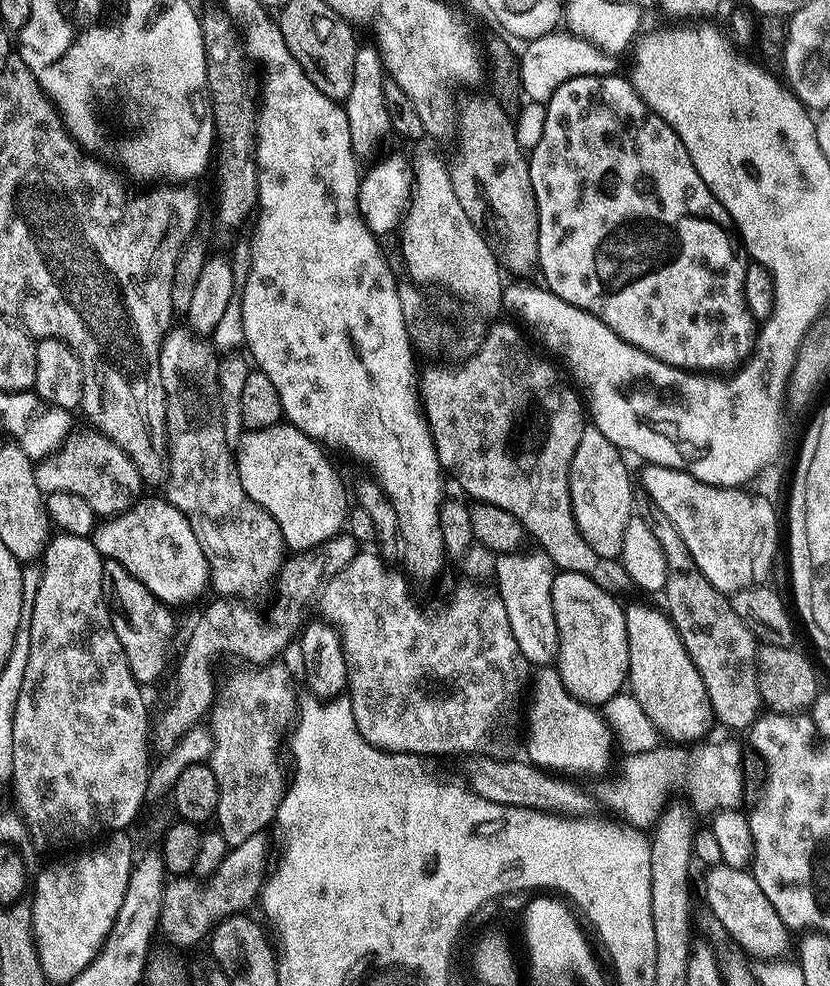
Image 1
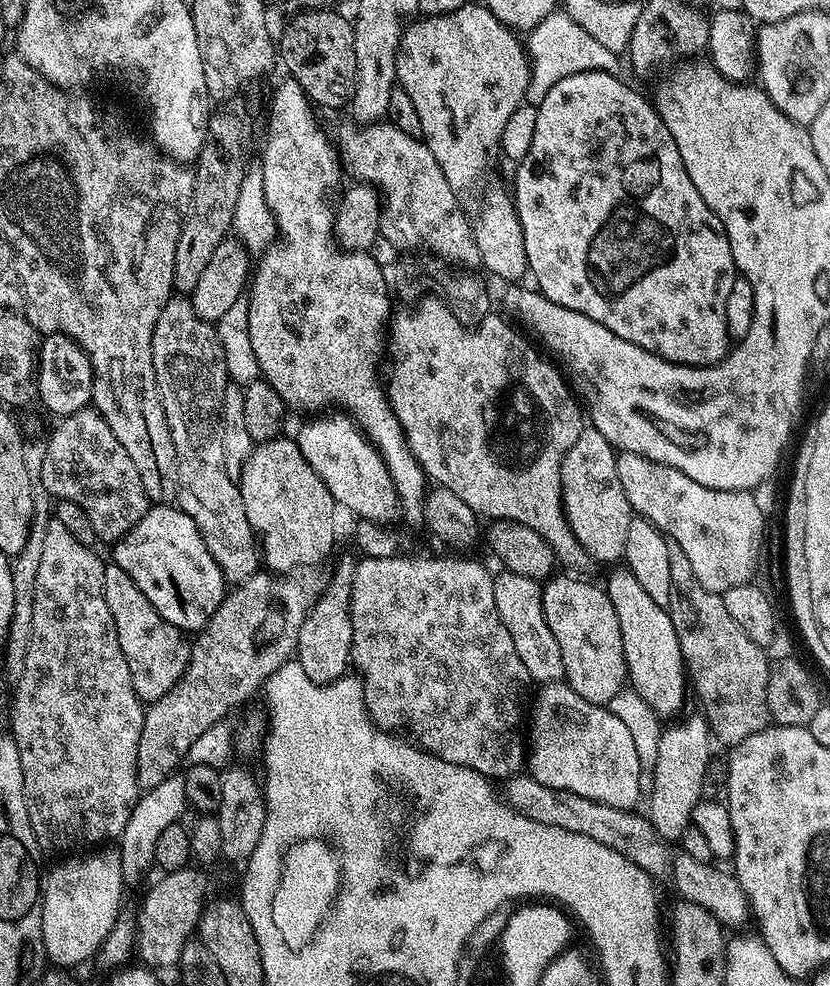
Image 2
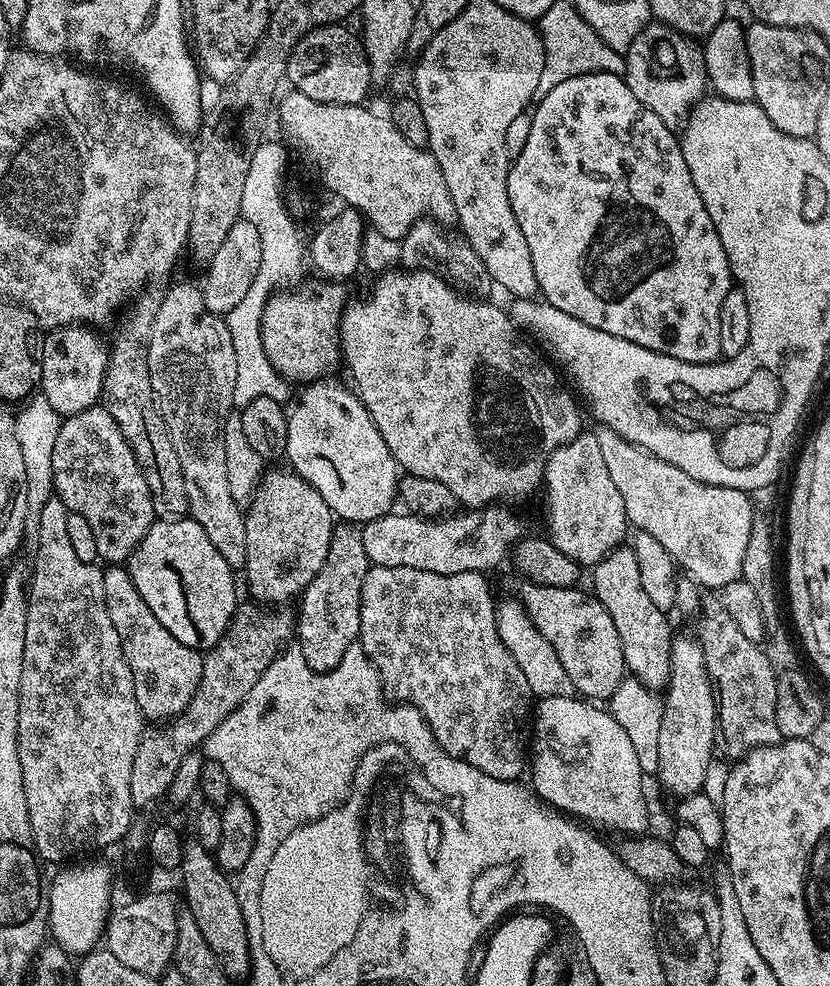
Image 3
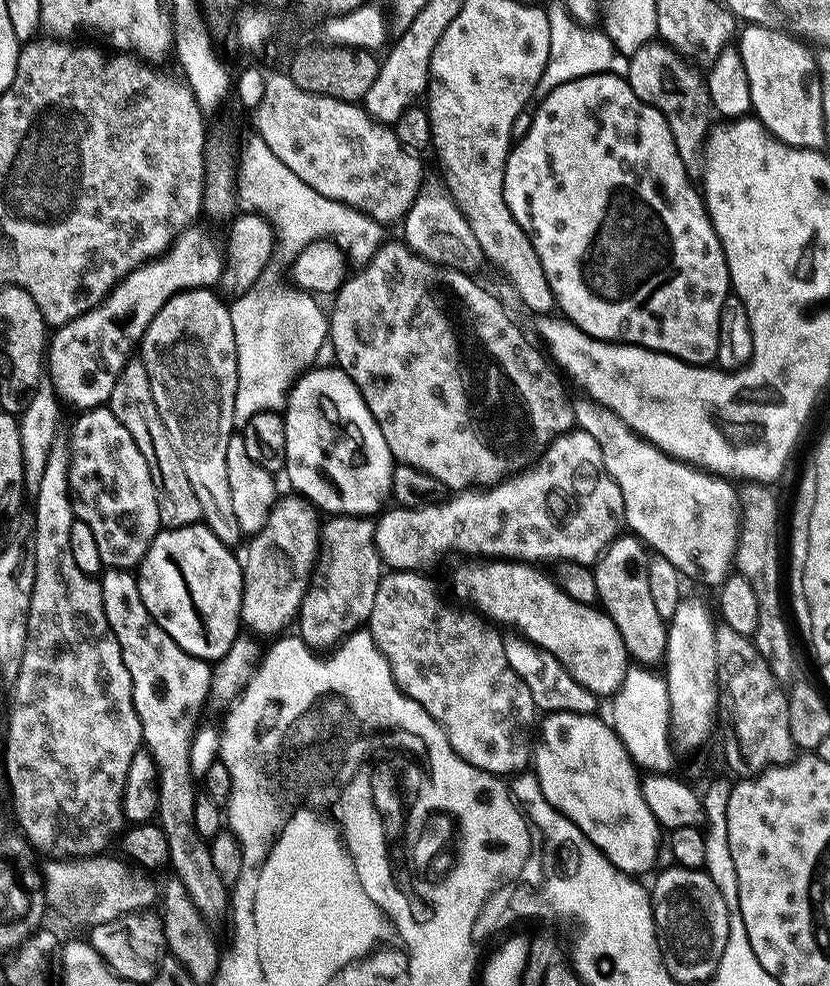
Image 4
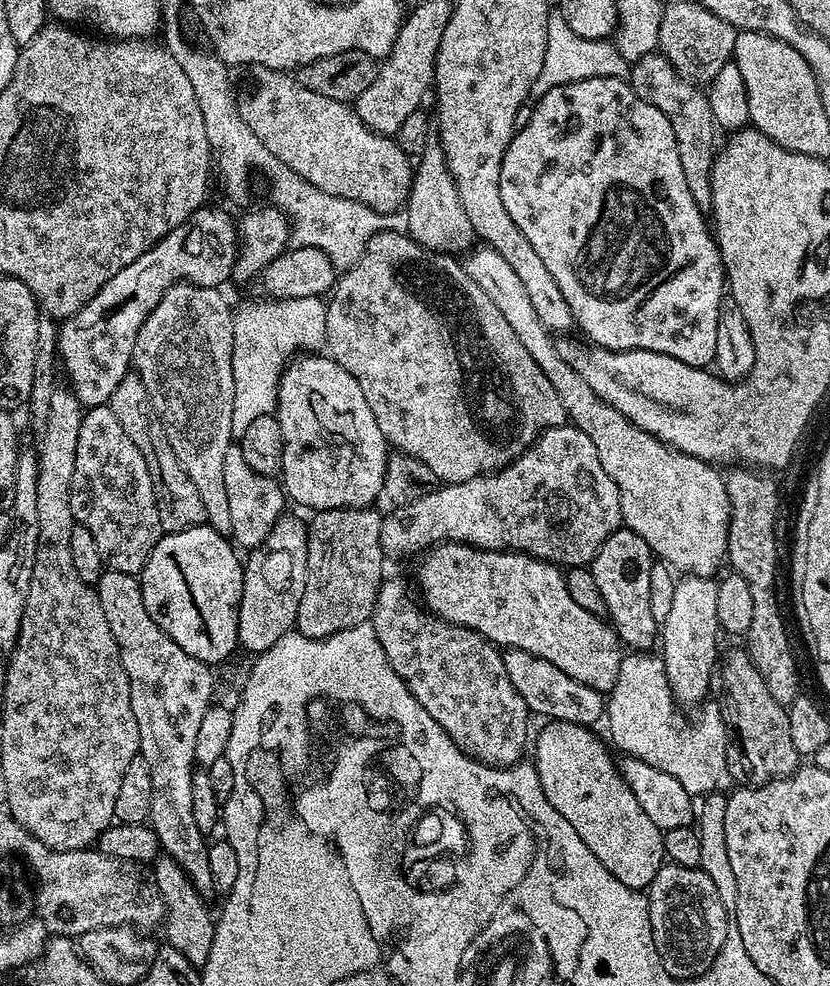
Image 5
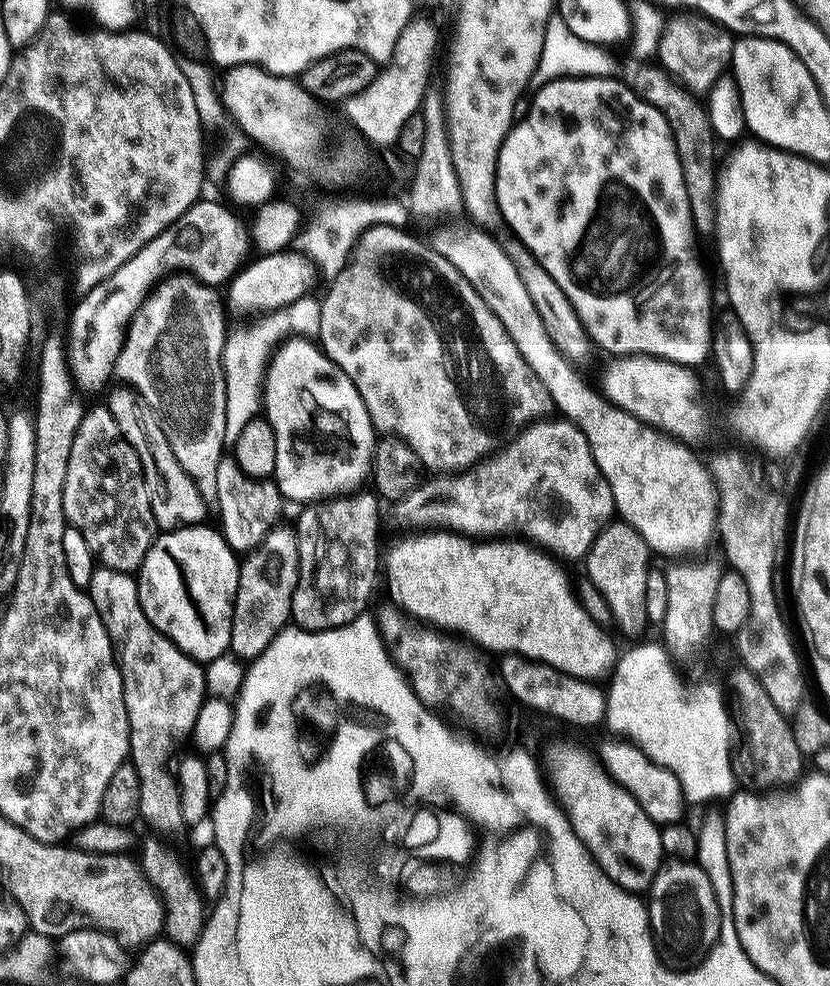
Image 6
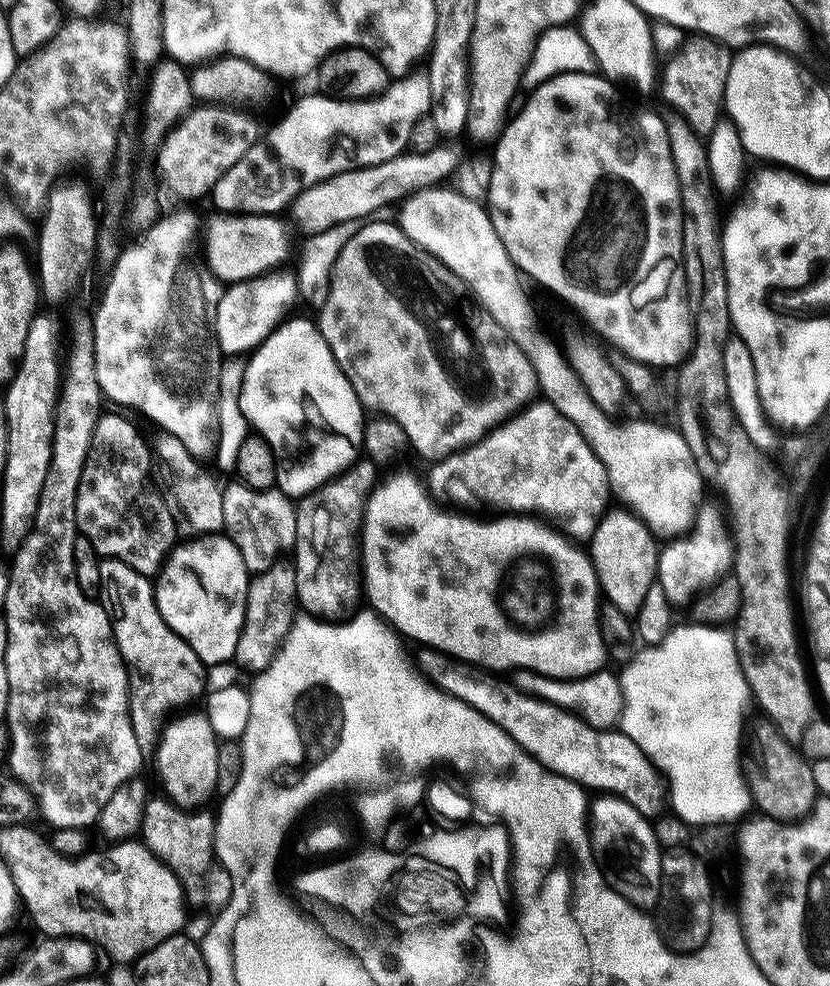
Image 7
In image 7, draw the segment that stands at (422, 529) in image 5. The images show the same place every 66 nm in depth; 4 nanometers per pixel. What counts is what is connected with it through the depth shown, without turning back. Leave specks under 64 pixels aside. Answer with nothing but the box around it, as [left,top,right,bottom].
[426,402,610,542]

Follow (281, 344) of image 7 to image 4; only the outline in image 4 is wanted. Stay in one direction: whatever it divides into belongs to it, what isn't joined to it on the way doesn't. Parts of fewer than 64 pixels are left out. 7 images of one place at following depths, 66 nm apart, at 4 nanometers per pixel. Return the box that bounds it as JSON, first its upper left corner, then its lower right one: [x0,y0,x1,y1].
[283,366,394,517]

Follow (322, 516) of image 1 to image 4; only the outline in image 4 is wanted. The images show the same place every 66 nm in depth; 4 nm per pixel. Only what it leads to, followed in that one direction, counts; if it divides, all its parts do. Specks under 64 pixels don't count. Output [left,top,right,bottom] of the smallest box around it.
[240,494,322,638]

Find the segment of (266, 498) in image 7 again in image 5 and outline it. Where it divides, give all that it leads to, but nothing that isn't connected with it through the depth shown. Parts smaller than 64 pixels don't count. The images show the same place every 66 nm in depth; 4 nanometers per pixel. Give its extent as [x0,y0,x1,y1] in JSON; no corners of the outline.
[222,442,286,550]

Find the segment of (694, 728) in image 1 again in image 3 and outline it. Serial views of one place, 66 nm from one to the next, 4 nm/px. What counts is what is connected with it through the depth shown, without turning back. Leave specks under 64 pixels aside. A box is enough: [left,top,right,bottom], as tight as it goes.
[591,546,674,689]

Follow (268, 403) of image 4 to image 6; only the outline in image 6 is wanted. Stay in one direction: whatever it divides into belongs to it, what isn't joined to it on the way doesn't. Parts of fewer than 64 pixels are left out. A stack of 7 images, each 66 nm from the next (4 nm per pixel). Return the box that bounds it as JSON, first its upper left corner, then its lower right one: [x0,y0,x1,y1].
[222,294,322,442]

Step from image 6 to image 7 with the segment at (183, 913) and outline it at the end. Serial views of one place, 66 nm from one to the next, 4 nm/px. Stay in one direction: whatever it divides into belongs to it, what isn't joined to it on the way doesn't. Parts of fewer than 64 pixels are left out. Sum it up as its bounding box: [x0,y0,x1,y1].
[139,798,216,905]

